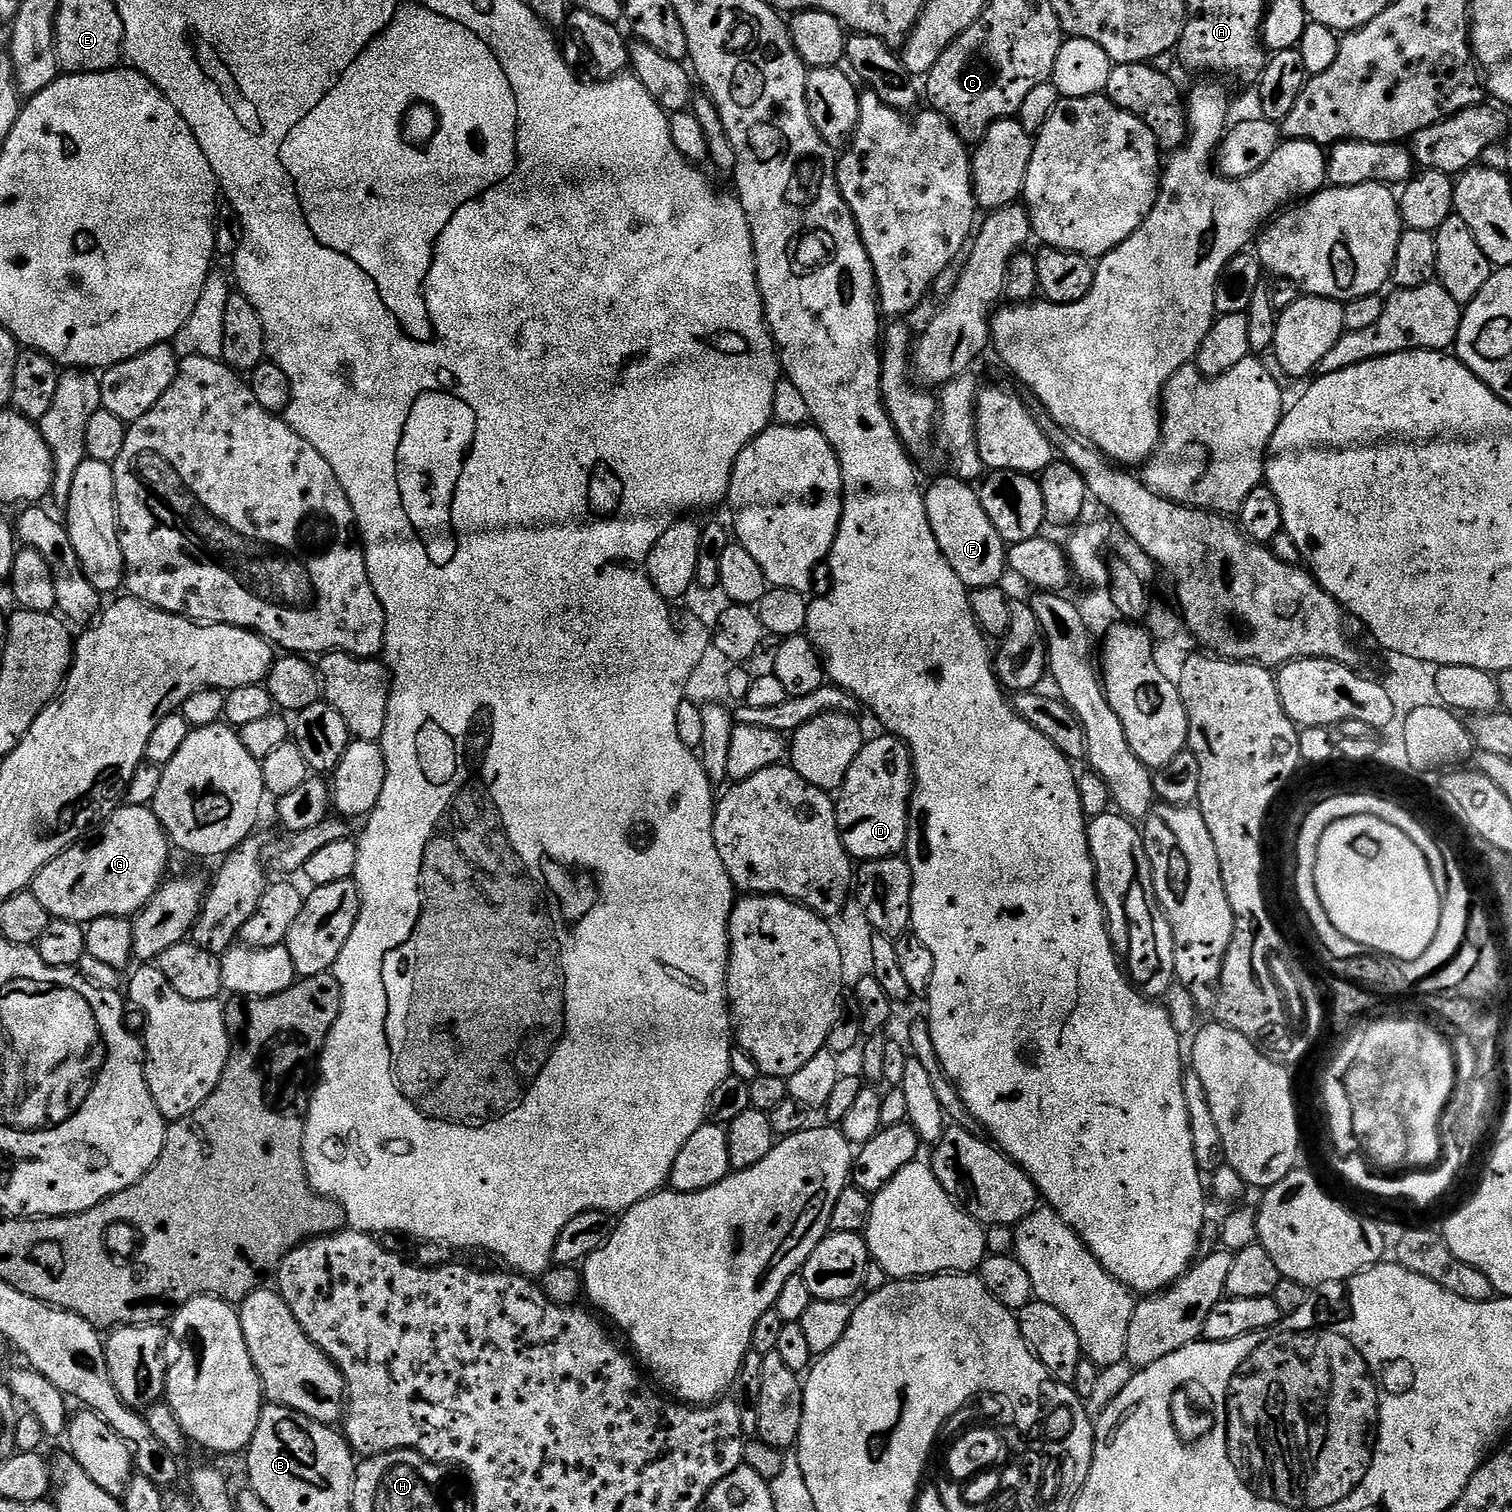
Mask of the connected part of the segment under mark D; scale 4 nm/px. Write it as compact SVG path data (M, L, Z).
M879 734L865 743L854 758L844 784L838 790L836 821L843 846L855 861L881 860L897 856L908 841L908 806L912 802L912 753L903 740Z

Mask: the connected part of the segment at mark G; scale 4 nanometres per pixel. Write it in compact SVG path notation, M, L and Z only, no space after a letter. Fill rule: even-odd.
M125 803L123 806L117 807L116 811L103 821L100 830L100 837L93 844L88 844L85 848L82 846L83 843L73 844L71 848L55 856L33 878L30 891L34 894L34 898L38 898L38 902L42 902L42 906L46 906L49 917L57 920L69 920L81 926L86 926L90 921L98 918L135 917L136 913L144 909L146 902L150 902L150 898L154 898L154 894L169 875L170 841L164 832L164 827L152 813L151 807L143 808Z

